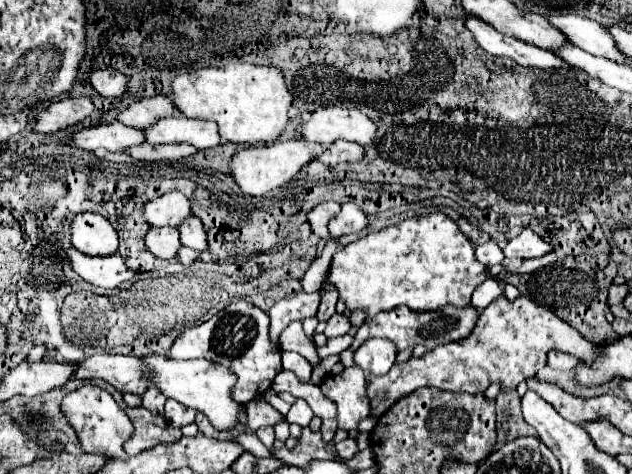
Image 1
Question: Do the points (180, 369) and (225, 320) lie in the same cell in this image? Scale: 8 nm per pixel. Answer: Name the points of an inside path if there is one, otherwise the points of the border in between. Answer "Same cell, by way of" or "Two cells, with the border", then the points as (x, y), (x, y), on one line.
Two cells, with the border (168, 356), (173, 360), (205, 359), (215, 364), (226, 366), (236, 376), (236, 382), (234, 387), (232, 387), (231, 395), (235, 402), (244, 405)

